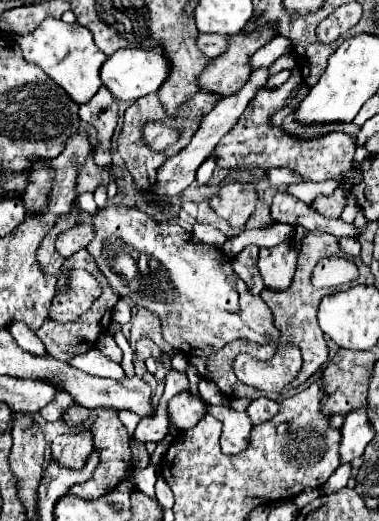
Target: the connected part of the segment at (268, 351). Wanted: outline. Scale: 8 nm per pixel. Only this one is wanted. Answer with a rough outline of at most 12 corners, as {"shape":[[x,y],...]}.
{"shape":[[235,339],[209,357],[191,357],[203,379],[229,397],[257,399],[263,393],[241,383],[231,365],[239,353],[271,359],[275,343]]}

